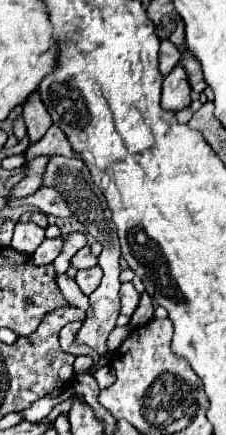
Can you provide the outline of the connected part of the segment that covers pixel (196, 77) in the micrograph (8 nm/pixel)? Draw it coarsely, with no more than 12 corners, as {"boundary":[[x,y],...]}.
{"boundary":[[186,47],[181,64],[192,91],[202,93],[208,85],[199,61]]}

